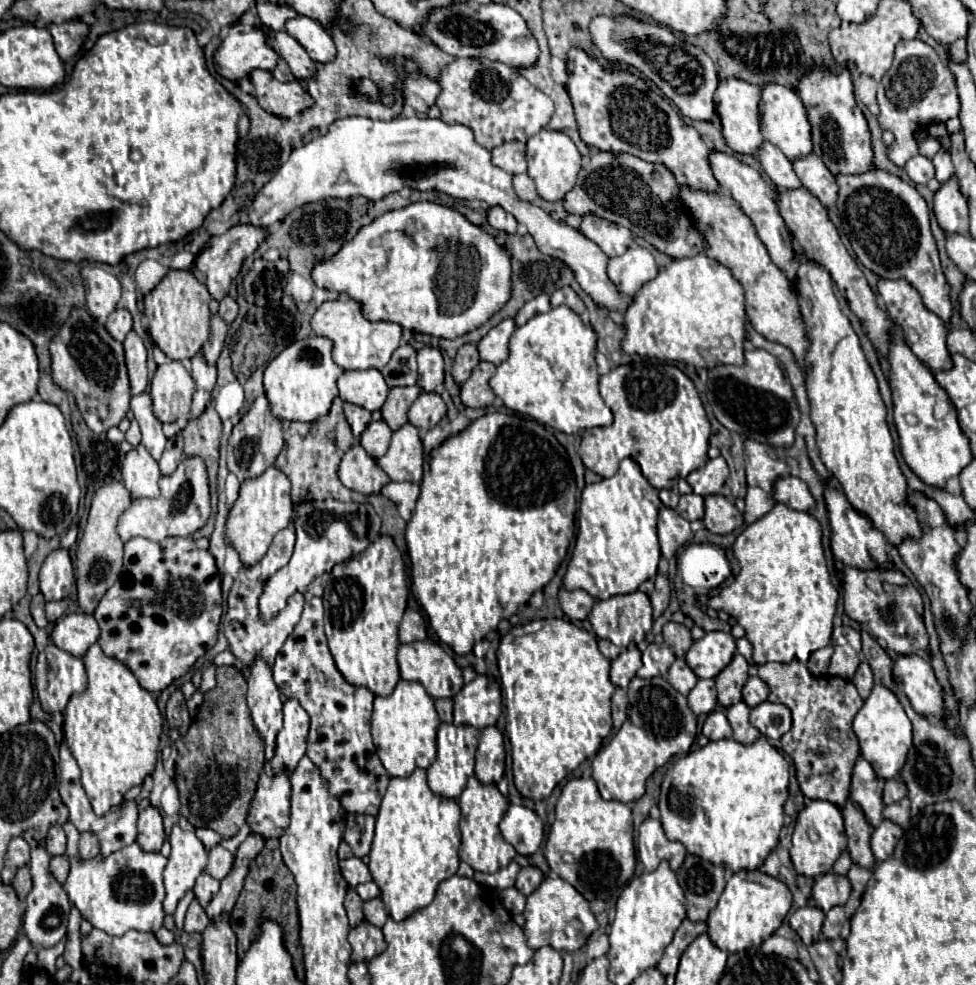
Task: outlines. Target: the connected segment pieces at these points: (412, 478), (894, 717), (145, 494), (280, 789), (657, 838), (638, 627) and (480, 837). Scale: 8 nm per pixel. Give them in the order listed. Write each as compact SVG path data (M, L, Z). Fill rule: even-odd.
M410 422L392 434L392 442L388 452L378 458L378 464L390 476L392 482L420 482L422 466L424 466L424 450L422 440Z
M874 684L870 696L864 700L864 706L854 716L854 734L860 742L862 756L872 764L880 778L890 780L902 770L906 754L912 748L912 724L900 700L886 686Z
M138 444L134 446L122 462L122 478L132 498L156 498L158 492L158 462L148 454L148 450Z
M260 774L256 794L248 810L248 824L252 832L264 838L280 838L288 826L290 814L290 774L278 776Z
M646 818L638 829L638 858L646 870L656 870L662 860L670 862L672 870L678 870L686 858L682 842L668 840L660 820Z
M636 590L632 594L616 594L610 600L596 600L588 622L594 628L594 634L600 639L608 639L621 647L627 647L630 643L640 643L645 639L646 632L652 628L652 606L644 592ZM615 637L618 640L615 642Z
M472 776L464 788L464 792L458 798L458 804L462 808L462 820L460 820L460 830L462 830L462 846L460 846L460 860L470 864L478 872L498 872L500 868L506 868L508 862L516 856L516 850L504 842L498 830L498 822L502 820L506 808L508 808L508 798L504 798L496 784L482 784L476 776Z

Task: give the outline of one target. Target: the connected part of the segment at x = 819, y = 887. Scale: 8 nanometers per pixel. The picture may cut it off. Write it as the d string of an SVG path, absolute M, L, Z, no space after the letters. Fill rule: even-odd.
M828 872L816 878L812 886L812 898L816 906L824 912L828 912L832 906L844 906L850 898L850 882L846 876Z

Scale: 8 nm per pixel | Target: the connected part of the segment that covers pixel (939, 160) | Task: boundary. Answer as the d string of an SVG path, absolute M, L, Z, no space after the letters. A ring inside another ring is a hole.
M944 148L934 156L932 164L934 164L934 168L936 168L936 180L938 180L940 184L944 184L944 182L954 174L954 166L952 166L950 154L948 154L948 150L944 150Z

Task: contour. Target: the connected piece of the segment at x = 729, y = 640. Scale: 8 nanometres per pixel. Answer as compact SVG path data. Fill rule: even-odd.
M708 632L690 646L686 662L698 678L716 678L730 664L734 652L736 638L732 634Z

